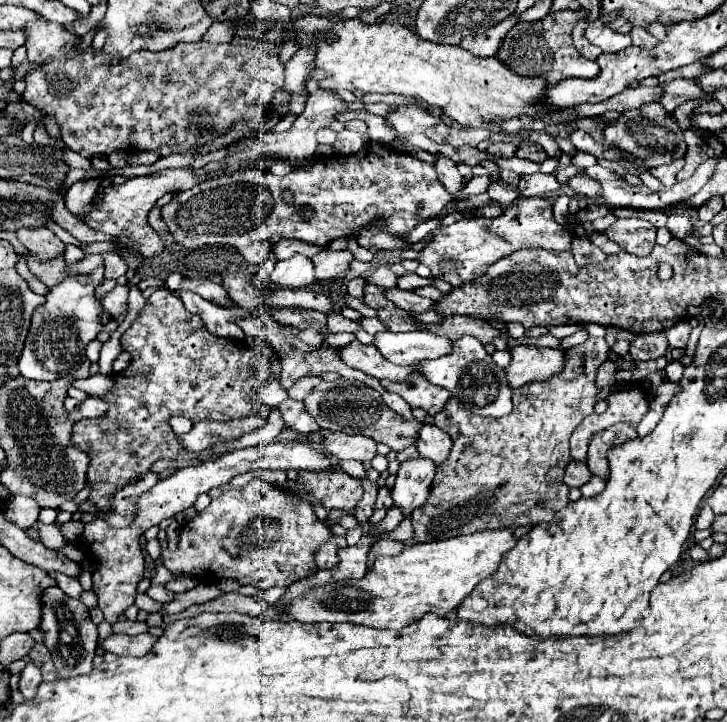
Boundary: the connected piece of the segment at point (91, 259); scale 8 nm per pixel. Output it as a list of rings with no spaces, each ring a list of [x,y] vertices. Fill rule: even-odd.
[[[87,255],[83,261],[69,265],[71,273],[93,273],[97,267],[103,267],[103,257],[101,255]]]

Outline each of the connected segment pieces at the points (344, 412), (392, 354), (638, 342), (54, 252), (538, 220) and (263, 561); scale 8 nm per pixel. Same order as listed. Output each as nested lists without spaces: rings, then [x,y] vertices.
[[[335,379],[335,381],[321,381],[307,397],[305,397],[305,411],[321,425],[321,429],[327,431],[343,431],[343,433],[365,433],[367,437],[373,437],[377,443],[389,445],[393,451],[403,451],[405,447],[413,445],[419,437],[421,425],[433,425],[433,417],[427,415],[425,419],[403,419],[395,411],[391,411],[379,391],[367,387],[361,381],[351,379]]]
[[[383,331],[375,335],[375,345],[383,357],[395,365],[417,365],[425,359],[437,359],[453,351],[453,341],[449,337],[425,331]]]
[[[659,331],[637,335],[629,347],[629,355],[633,361],[651,361],[657,357],[663,357],[667,351],[667,345],[669,343],[667,343],[665,335]]]
[[[37,227],[37,229],[19,229],[17,237],[21,245],[37,259],[37,261],[49,261],[63,257],[65,253],[65,243],[47,227]]]
[[[521,197],[509,205],[499,217],[463,219],[441,229],[427,247],[421,249],[421,263],[433,271],[435,279],[443,279],[455,287],[481,277],[489,265],[519,249],[571,249],[575,227],[561,225],[553,219],[551,203],[543,197]]]
[[[253,479],[241,489],[229,489],[211,505],[201,511],[195,519],[183,525],[179,535],[179,547],[177,551],[163,551],[163,565],[171,573],[183,573],[197,579],[237,579],[241,585],[255,585],[259,589],[269,587],[287,587],[299,579],[305,579],[317,571],[315,563],[315,551],[321,543],[329,541],[333,537],[333,531],[325,525],[319,525],[317,515],[311,505],[305,503],[293,503],[293,497],[285,493],[283,489]]]

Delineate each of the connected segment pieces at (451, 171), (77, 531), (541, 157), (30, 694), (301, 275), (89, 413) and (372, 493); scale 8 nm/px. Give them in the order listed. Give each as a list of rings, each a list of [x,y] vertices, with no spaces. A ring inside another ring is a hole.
[[[435,155],[435,169],[437,169],[437,175],[439,175],[439,181],[445,185],[445,189],[455,195],[457,191],[461,191],[465,187],[465,179],[461,177],[461,173],[457,171],[457,165],[443,157],[443,155]]]
[[[70,520],[64,523],[60,527],[62,533],[65,535],[66,539],[73,543],[78,537],[80,537],[84,530],[84,524],[79,521]]]
[[[523,145],[523,149],[517,149],[517,157],[525,157],[535,163],[541,163],[541,161],[545,161],[547,155],[543,149],[529,149],[529,145]]]
[[[29,663],[23,673],[21,673],[21,681],[19,681],[19,691],[23,693],[25,699],[33,699],[37,693],[37,687],[41,685],[41,669],[33,663]]]
[[[293,255],[291,259],[285,261],[277,261],[277,267],[271,275],[271,281],[279,287],[287,287],[287,289],[303,289],[313,285],[315,279],[315,269],[313,269],[313,261],[305,255]]]
[[[87,397],[77,410],[67,411],[67,417],[69,417],[69,421],[79,421],[79,419],[85,419],[85,417],[99,417],[101,413],[107,411],[108,407],[108,404],[101,399]]]
[[[363,479],[363,497],[355,509],[355,517],[359,523],[365,523],[369,521],[369,517],[373,515],[373,509],[375,509],[375,499],[377,499],[377,483],[369,481],[369,479]]]

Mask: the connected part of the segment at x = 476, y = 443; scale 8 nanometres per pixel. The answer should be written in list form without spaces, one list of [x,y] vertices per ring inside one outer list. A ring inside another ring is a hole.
[[[601,337],[599,343],[597,339],[589,339],[587,343],[575,347],[575,349],[569,349],[567,351],[567,365],[563,369],[561,375],[553,377],[551,381],[545,381],[541,385],[523,385],[521,389],[515,389],[513,391],[513,411],[501,419],[495,419],[495,417],[481,417],[481,415],[473,415],[469,413],[467,409],[463,409],[459,405],[459,401],[455,399],[449,399],[447,401],[447,407],[435,415],[435,425],[445,429],[451,437],[453,437],[453,449],[447,457],[445,463],[437,465],[437,475],[435,475],[435,481],[433,481],[433,493],[425,505],[425,509],[419,509],[417,513],[413,513],[413,531],[415,531],[415,537],[413,537],[413,543],[425,543],[425,541],[435,541],[435,539],[449,539],[449,537],[457,537],[457,535],[465,535],[465,533],[475,533],[475,531],[481,531],[485,529],[483,527],[483,515],[493,515],[493,529],[497,527],[523,527],[523,525],[537,525],[537,523],[543,523],[543,521],[551,521],[555,517],[557,511],[565,509],[569,499],[567,499],[567,493],[569,493],[569,487],[563,483],[563,475],[565,475],[565,467],[569,465],[571,461],[571,455],[569,455],[569,437],[573,433],[573,429],[583,421],[583,417],[587,417],[589,413],[593,413],[593,405],[597,401],[597,385],[595,385],[595,373],[599,369],[599,365],[603,365],[607,361],[607,353],[609,353],[609,345],[607,341]]]

